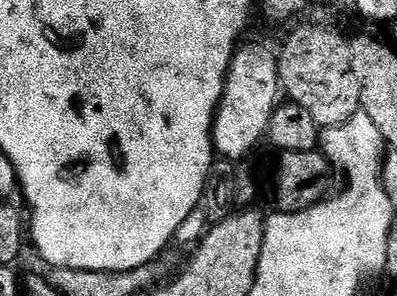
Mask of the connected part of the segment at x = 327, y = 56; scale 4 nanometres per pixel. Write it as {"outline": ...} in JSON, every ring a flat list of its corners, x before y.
{"outline":[[308,23,305,27,296,27,288,35,284,48,279,48,280,86,283,94,293,103,300,103,310,117,320,124,321,128,338,127,361,110,361,83,352,72,349,40,328,27,315,27]]}

